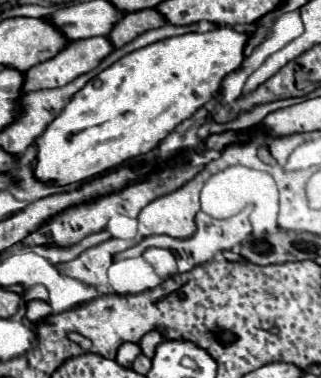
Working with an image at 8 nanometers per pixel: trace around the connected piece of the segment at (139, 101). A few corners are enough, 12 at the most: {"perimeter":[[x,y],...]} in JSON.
{"perimeter":[[249,33],[121,57],[35,139],[41,183],[153,151],[245,61]]}

